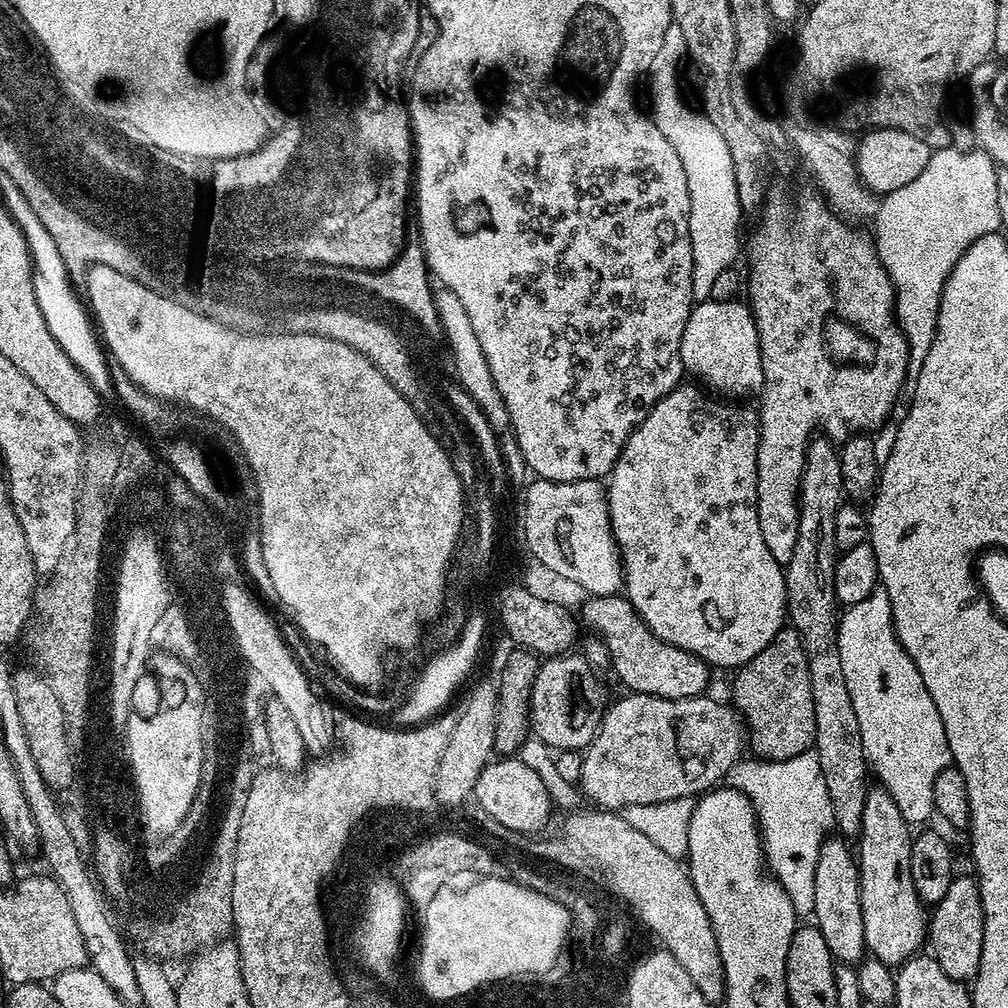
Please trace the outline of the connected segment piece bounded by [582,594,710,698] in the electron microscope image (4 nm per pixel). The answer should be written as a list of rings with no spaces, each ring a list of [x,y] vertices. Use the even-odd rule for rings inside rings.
[[[627,595],[594,596],[583,607],[584,620],[604,639],[608,656],[616,676],[625,684],[629,693],[641,692],[662,698],[690,698],[709,691],[709,665],[694,654],[668,644],[648,629],[644,619],[636,613]]]

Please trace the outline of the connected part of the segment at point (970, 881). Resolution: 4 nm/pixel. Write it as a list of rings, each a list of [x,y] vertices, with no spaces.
[[[953,875],[950,890],[946,890],[942,902],[938,902],[930,912],[926,937],[930,955],[936,959],[938,966],[942,966],[942,970],[946,970],[946,974],[950,974],[950,978],[971,982],[976,979],[978,966],[982,962],[983,933],[984,911],[980,901],[980,885],[971,875]]]

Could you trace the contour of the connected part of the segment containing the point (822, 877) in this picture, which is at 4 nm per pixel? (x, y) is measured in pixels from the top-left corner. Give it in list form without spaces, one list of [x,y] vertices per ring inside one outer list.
[[[844,838],[825,839],[818,854],[818,870],[814,870],[814,926],[826,938],[826,946],[841,964],[859,965],[865,959],[864,931],[862,930],[862,902],[860,901],[860,865]]]

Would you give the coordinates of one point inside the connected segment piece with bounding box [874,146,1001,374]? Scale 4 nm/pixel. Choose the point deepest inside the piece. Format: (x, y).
(922, 228)

